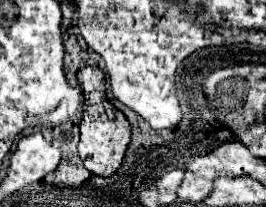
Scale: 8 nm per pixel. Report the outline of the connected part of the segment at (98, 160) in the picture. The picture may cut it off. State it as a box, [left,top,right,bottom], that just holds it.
[79,105,131,177]

